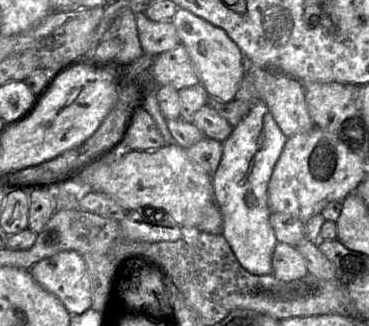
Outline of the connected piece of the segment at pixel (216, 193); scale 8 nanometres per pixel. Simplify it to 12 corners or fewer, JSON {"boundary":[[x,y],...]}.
{"boundary":[[256,101],[212,177],[241,266],[273,273],[267,190],[287,139]]}

